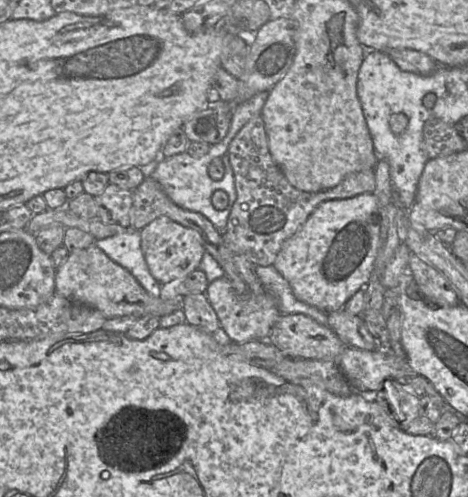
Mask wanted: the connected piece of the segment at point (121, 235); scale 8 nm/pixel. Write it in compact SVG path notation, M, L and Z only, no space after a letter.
M132 228L96 239L94 244L110 259L129 271L153 297L160 296L161 284L151 275L141 249L140 231Z

